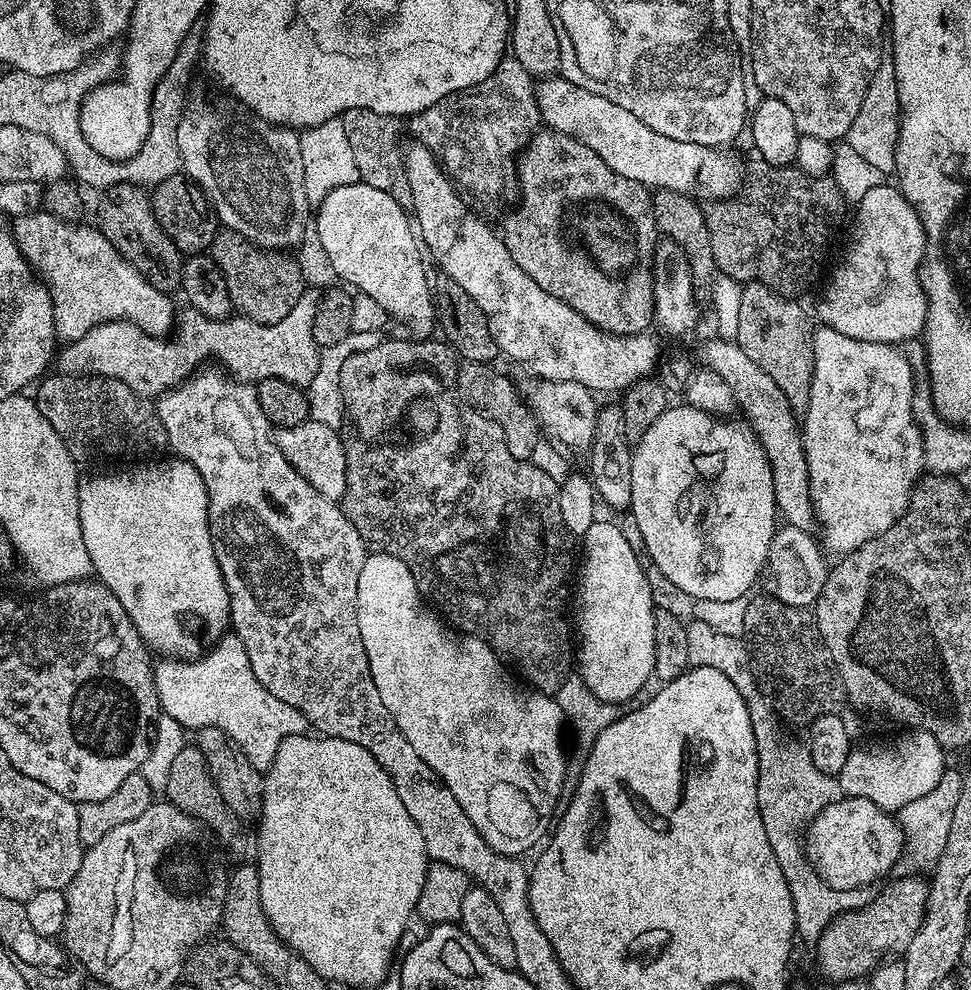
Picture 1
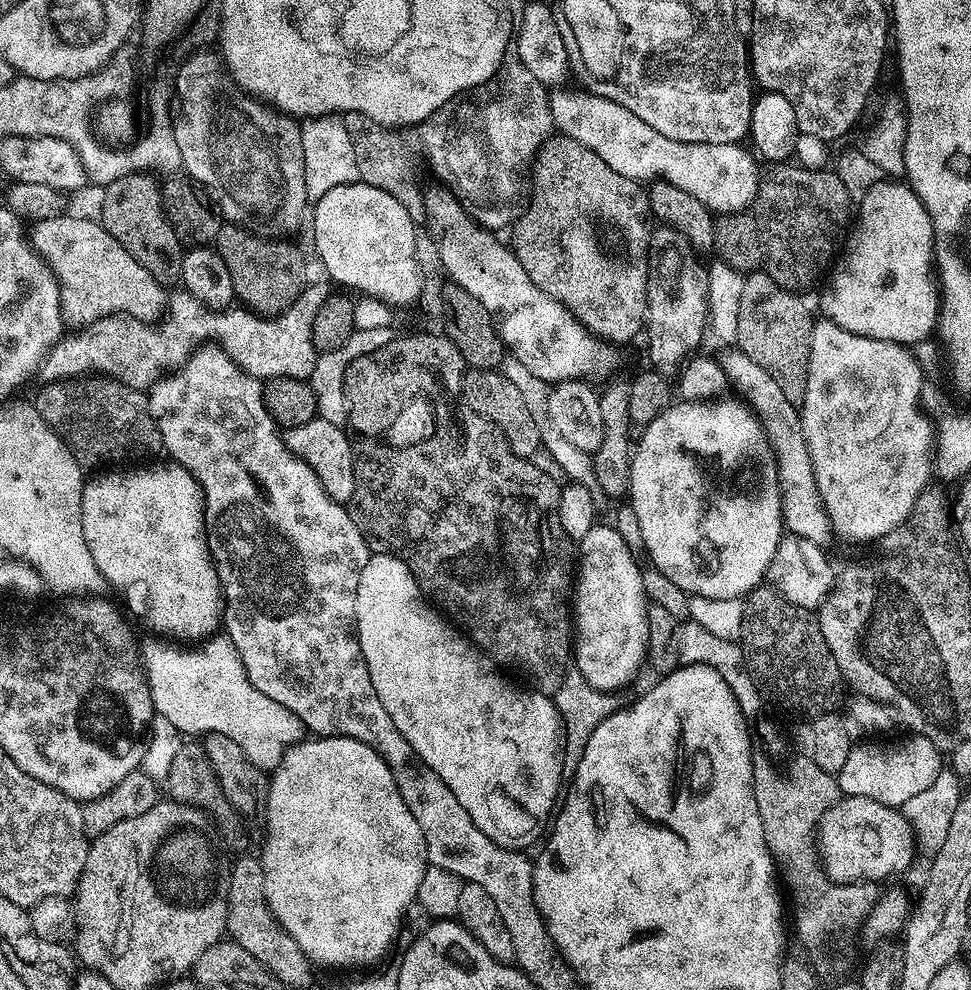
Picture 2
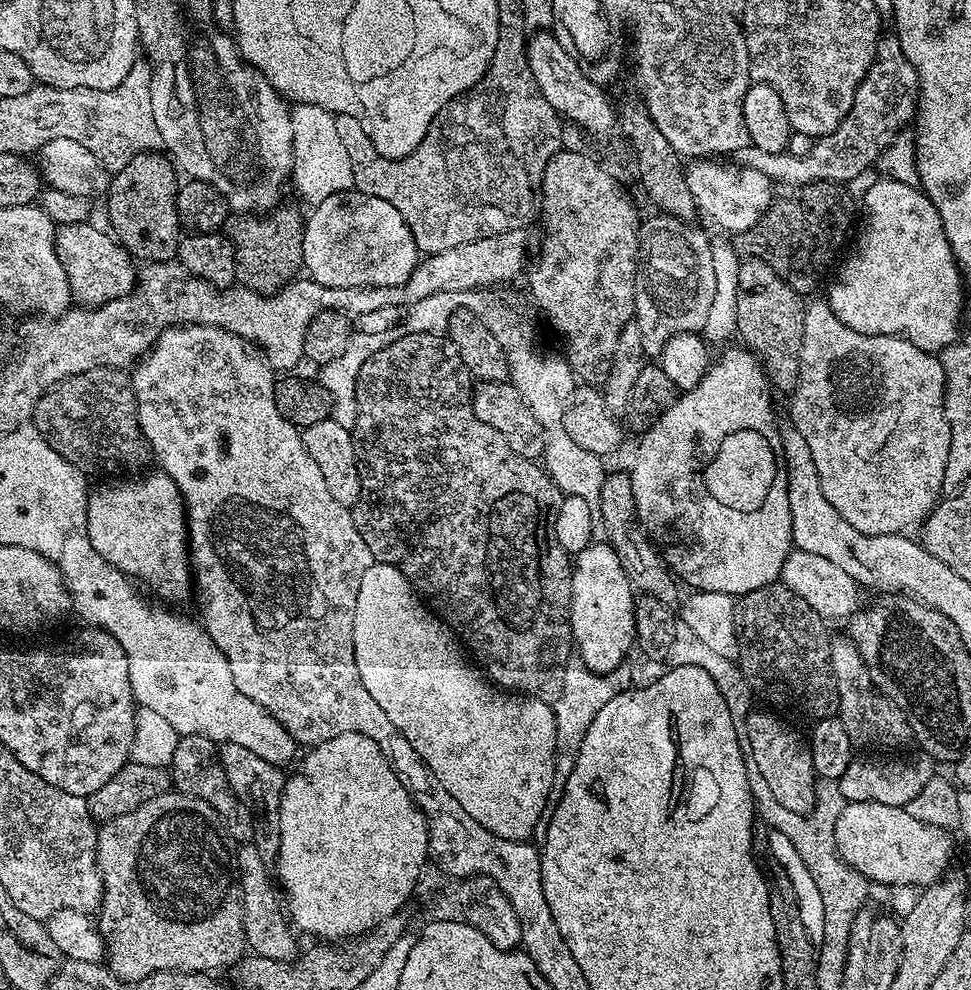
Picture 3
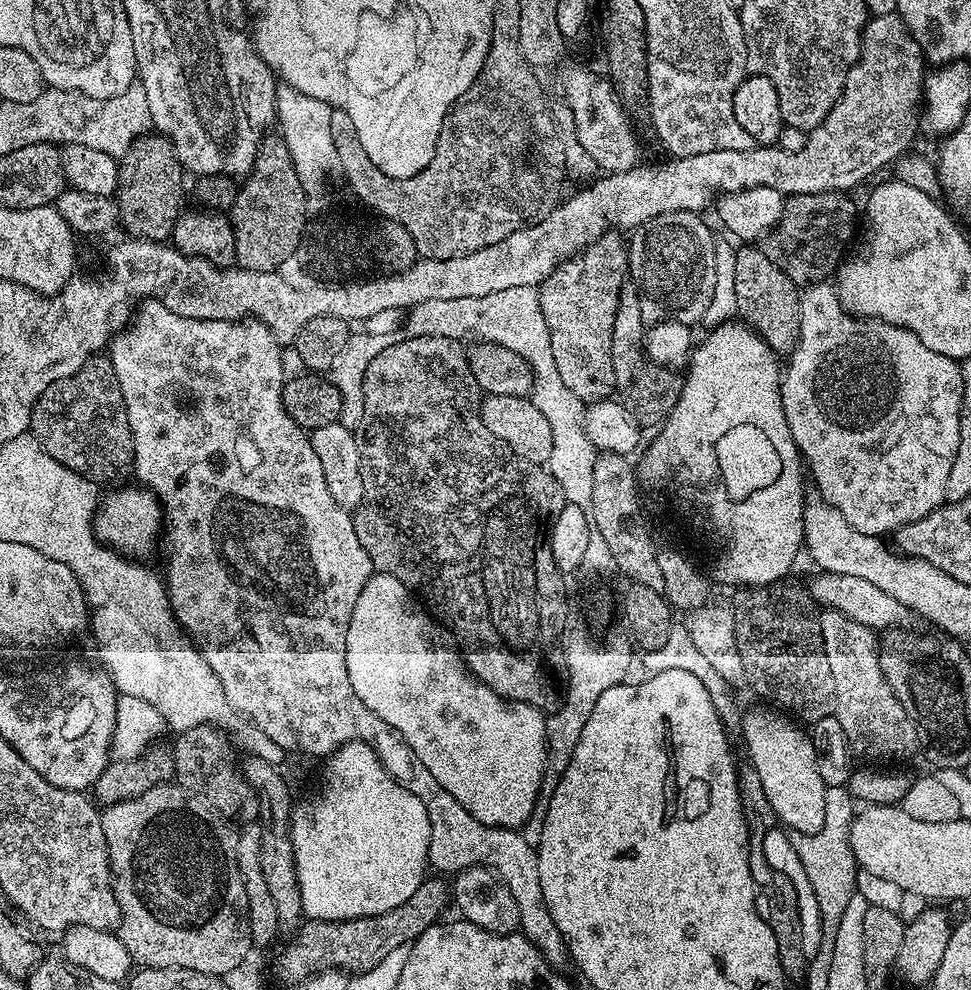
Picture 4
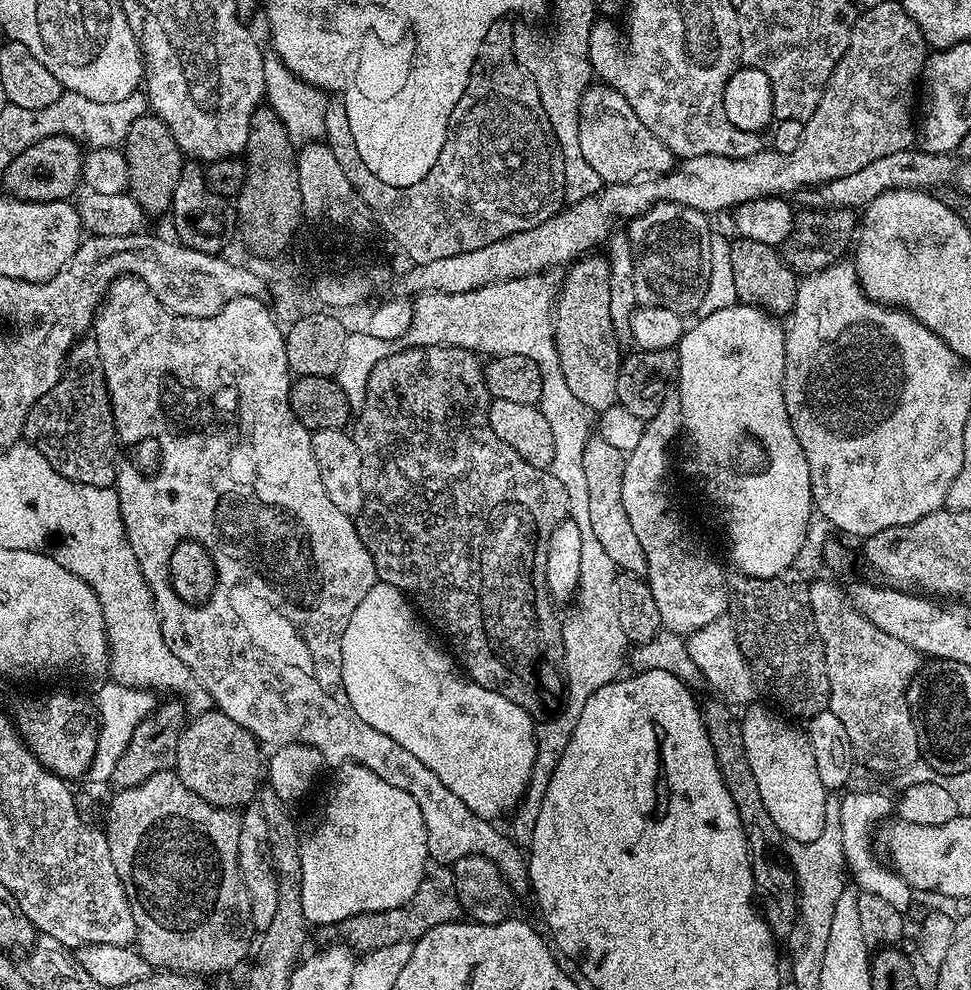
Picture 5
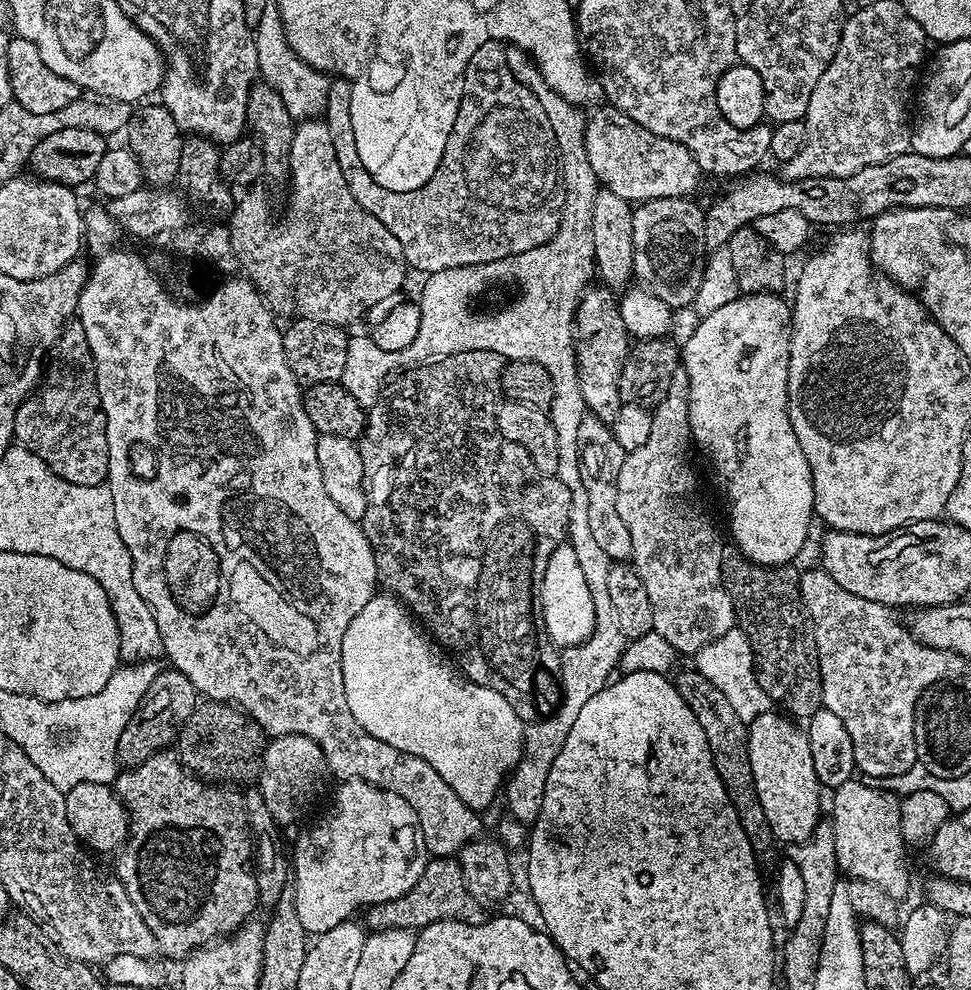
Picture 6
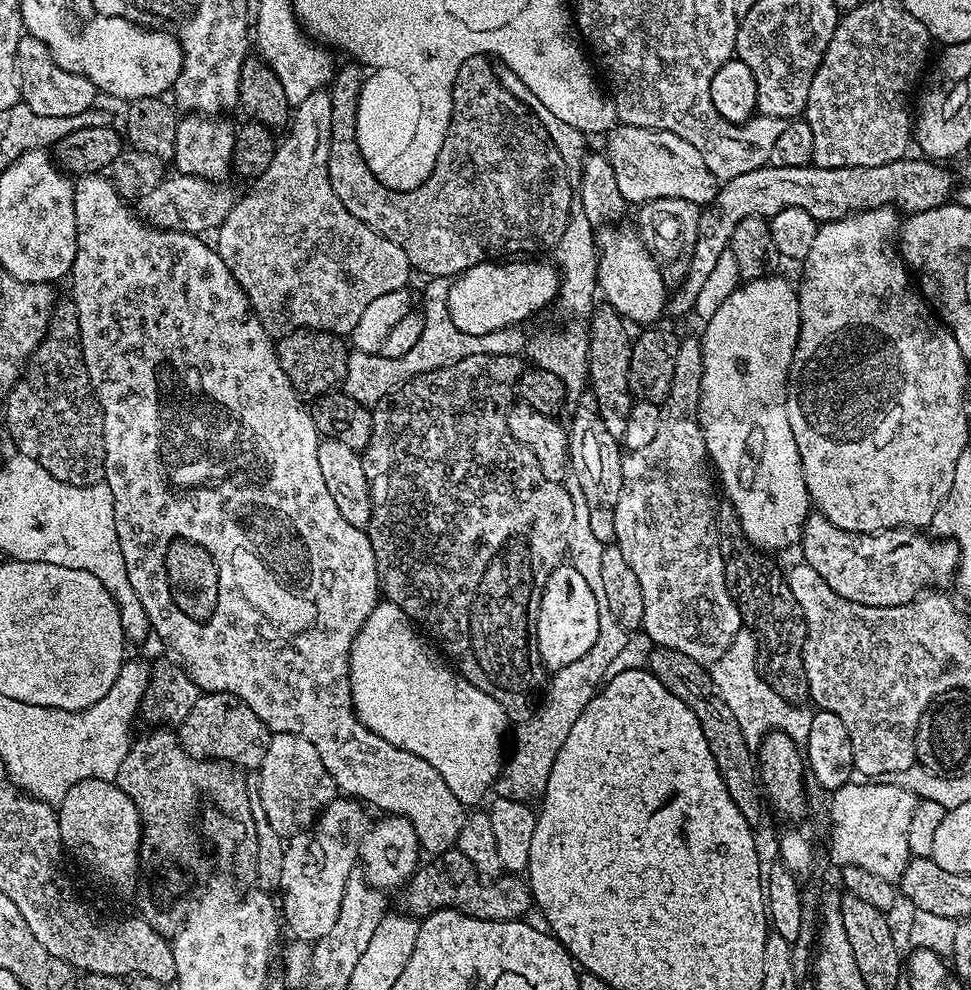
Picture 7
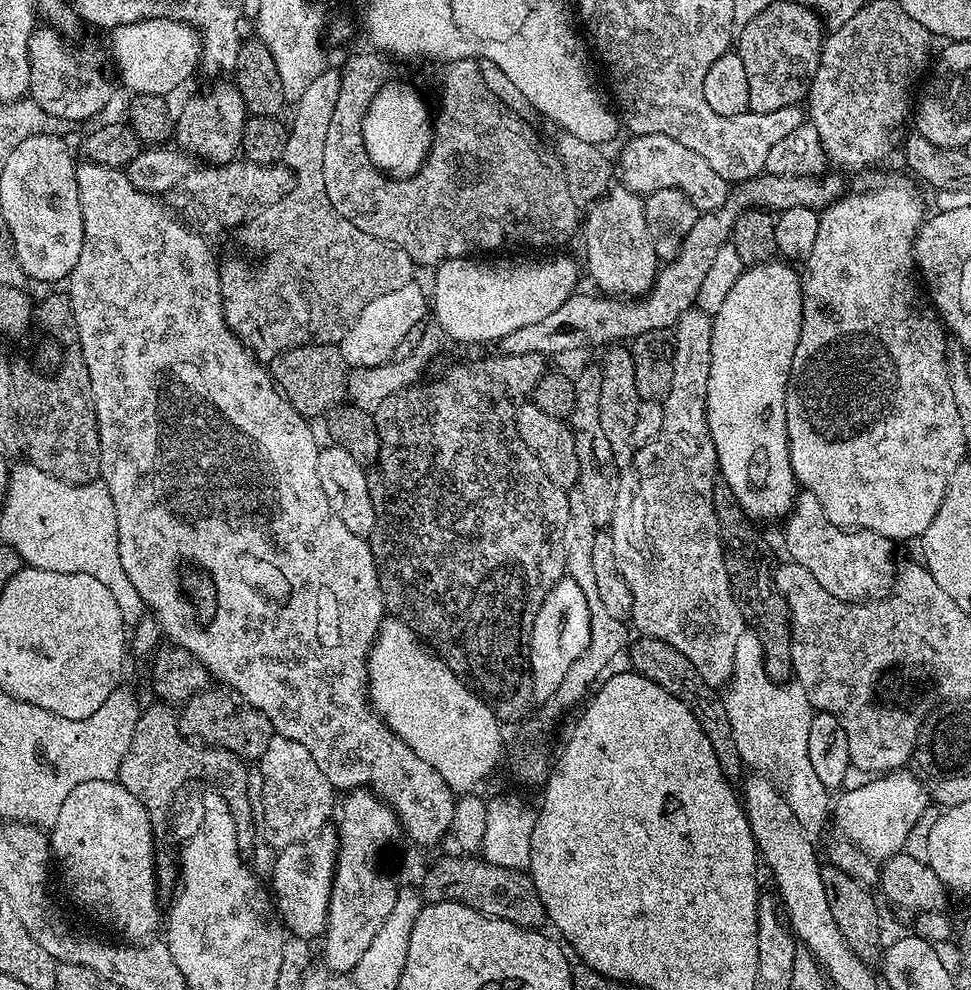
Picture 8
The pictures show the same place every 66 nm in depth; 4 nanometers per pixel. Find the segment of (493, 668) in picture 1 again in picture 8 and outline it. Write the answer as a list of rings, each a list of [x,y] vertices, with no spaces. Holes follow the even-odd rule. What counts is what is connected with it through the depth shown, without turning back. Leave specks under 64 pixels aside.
[[[388,618],[380,625],[380,632],[372,644],[368,656],[368,699],[372,711],[388,725],[388,728],[422,758],[442,774],[442,782],[452,788],[453,793],[468,794],[496,768],[504,752],[504,736],[500,733],[501,721],[485,700],[480,699],[459,676],[444,665],[437,653],[433,652],[408,624]]]

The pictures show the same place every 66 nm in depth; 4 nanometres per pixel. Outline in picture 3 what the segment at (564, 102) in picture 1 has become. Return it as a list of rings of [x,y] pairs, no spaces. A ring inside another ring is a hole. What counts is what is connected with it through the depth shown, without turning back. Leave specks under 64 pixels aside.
[[[700,158],[687,165],[686,175],[690,194],[694,194],[697,209],[703,215],[705,212],[718,227],[725,228],[728,234],[750,230],[772,205],[773,182],[766,178],[766,174],[758,174],[758,170],[753,168],[720,163],[724,162],[716,158]]]

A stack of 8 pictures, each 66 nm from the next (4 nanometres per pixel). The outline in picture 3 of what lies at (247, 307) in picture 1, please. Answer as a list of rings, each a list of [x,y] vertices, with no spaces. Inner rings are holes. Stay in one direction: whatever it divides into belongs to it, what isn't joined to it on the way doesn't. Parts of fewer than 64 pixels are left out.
[[[277,206],[267,214],[232,214],[228,217],[226,235],[228,241],[234,246],[236,278],[245,288],[252,288],[256,292],[265,294],[278,292],[299,273],[296,271],[301,271],[304,258],[302,242],[306,238],[304,220],[300,217],[298,209],[284,207],[285,206]]]

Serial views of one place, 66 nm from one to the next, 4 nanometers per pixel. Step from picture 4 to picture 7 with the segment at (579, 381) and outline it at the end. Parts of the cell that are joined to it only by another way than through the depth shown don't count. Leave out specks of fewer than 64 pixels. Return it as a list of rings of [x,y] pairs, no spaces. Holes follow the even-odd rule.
[[[610,307],[598,308],[591,313],[591,316],[593,315],[592,325],[586,328],[588,382],[591,392],[598,402],[598,414],[602,414],[602,422],[606,422],[606,430],[610,430],[610,434],[620,438],[623,437],[626,430],[626,418],[634,403],[634,397],[628,385],[632,340],[630,335],[628,336],[629,325],[624,317]]]

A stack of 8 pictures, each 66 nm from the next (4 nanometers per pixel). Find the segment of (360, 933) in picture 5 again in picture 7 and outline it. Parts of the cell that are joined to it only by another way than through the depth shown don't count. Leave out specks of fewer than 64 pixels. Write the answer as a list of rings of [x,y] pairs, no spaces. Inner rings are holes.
[[[454,846],[446,852],[433,855],[429,860],[432,860],[429,864],[424,862],[417,867],[399,893],[401,906],[415,918],[453,908],[456,912],[479,920],[524,920],[528,907],[533,907],[532,889],[527,879],[519,875],[501,874],[487,880],[476,873],[466,854]]]

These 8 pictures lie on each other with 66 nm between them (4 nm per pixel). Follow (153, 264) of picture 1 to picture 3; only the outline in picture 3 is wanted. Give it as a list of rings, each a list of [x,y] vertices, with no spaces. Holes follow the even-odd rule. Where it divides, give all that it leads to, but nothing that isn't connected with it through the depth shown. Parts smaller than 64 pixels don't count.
[[[163,151],[140,152],[123,168],[109,179],[106,201],[108,200],[108,224],[111,235],[129,256],[148,264],[165,264],[167,260],[176,260],[182,235],[182,225],[176,213],[176,189],[178,187],[177,169],[173,161]]]

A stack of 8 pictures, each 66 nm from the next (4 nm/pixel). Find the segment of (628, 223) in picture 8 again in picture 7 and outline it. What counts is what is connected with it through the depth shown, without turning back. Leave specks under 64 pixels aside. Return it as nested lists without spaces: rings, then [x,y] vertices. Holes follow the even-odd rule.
[[[635,227],[620,228],[613,236],[607,236],[600,230],[596,232],[596,278],[599,291],[605,296],[607,307],[612,308],[633,325],[652,326],[660,315],[665,315],[666,305],[670,299],[662,274],[656,263],[644,248],[639,231]]]

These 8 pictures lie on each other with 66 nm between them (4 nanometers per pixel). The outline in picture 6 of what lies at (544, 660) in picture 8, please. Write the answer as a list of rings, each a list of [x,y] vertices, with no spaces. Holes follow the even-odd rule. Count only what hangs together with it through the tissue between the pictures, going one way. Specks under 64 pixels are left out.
[[[559,544],[554,554],[550,554],[550,562],[546,562],[546,574],[542,574],[540,601],[544,629],[557,649],[575,648],[592,636],[596,628],[594,601],[590,586],[586,586],[586,574],[582,574],[582,566],[578,566],[578,557],[574,554],[572,544]]]

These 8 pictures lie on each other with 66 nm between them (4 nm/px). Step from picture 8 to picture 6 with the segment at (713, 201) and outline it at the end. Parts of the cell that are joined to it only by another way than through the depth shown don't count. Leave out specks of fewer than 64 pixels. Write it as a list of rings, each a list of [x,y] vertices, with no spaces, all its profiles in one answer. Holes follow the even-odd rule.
[[[600,106],[593,112],[596,113],[586,120],[586,158],[590,158],[590,166],[603,187],[629,202],[693,195],[702,173],[696,155],[686,150],[686,146],[676,140],[650,134],[646,126],[638,126],[638,122],[617,108]]]

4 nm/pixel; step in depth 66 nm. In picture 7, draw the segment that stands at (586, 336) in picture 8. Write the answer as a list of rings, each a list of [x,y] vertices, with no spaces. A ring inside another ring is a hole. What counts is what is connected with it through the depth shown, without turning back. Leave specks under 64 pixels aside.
[[[905,158],[882,166],[857,168],[818,168],[811,162],[802,166],[774,166],[767,163],[763,168],[750,170],[750,174],[738,174],[738,178],[723,181],[714,202],[700,208],[694,258],[690,262],[688,276],[671,293],[666,305],[667,311],[676,316],[684,316],[695,309],[702,285],[708,275],[714,274],[718,258],[729,251],[728,240],[734,234],[734,226],[738,226],[742,218],[770,218],[787,208],[797,208],[806,210],[806,214],[818,222],[827,222],[875,208],[891,206],[901,213],[911,214],[934,210],[949,203],[954,187],[951,174],[944,169],[947,167],[928,158],[919,159]]]

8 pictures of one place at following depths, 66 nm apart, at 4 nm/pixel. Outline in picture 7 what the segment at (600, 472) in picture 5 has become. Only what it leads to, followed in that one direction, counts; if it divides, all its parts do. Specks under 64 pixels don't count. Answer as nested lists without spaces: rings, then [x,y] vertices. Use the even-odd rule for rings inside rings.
[[[591,390],[583,392],[573,408],[576,409],[568,428],[570,472],[578,486],[582,486],[582,494],[586,494],[586,506],[590,506],[590,530],[599,540],[612,542],[616,539],[614,510],[622,490],[622,444],[618,437],[606,430],[606,422],[602,422],[602,414],[598,414],[598,402]]]

